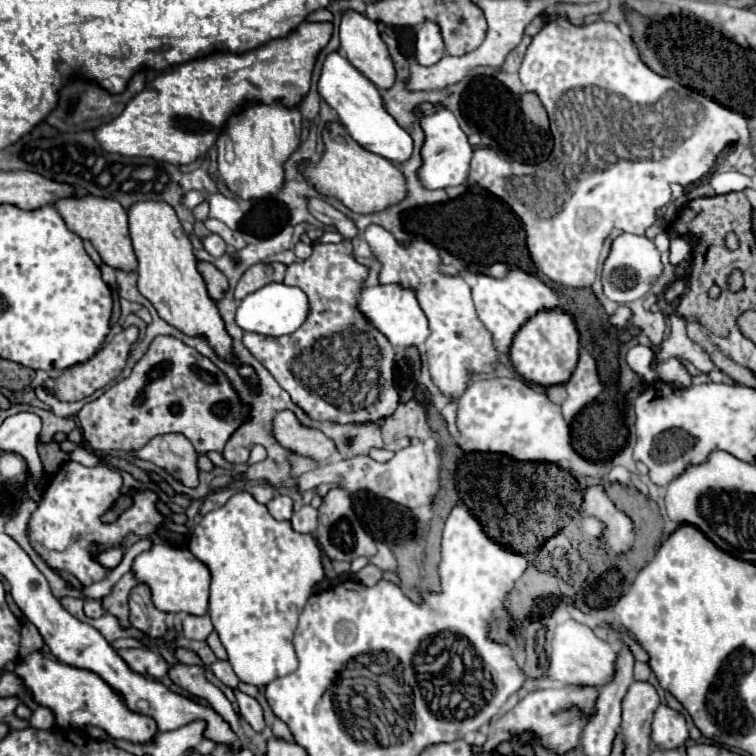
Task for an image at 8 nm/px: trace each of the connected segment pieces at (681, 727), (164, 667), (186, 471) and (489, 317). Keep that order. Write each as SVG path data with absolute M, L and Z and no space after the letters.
M659 704L653 716L653 732L651 740L659 748L677 748L689 738L685 716L667 704Z
M129 648L129 650L117 650L117 654L139 674L143 676L151 676L155 680L161 680L163 676L169 674L171 670L171 662L167 662L159 652L149 652L149 650L137 650L137 648Z
M163 434L147 442L143 448L129 452L135 458L149 460L155 466L163 468L183 486L197 488L199 468L197 468L197 452L191 442L183 434Z
M509 270L503 278L493 278L487 274L479 274L477 282L473 284L473 302L477 308L479 320L487 326L487 330L495 338L495 348L499 352L509 352L509 346L513 342L515 332L539 310L557 308L557 294L545 286L539 278L533 274L527 274L523 270Z

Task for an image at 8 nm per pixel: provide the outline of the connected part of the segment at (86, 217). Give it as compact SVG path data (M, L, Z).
M91 194L85 196L69 196L59 198L55 204L57 212L65 220L67 228L81 236L83 240L91 240L99 256L105 264L117 268L117 270L135 270L137 258L133 254L133 246L129 242L129 228L127 228L127 212L119 202L113 202L111 198L97 198Z

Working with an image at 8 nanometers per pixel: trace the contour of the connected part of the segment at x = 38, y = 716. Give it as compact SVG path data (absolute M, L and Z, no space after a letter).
M39 706L39 708L33 712L29 724L31 724L33 728L37 728L37 730L49 730L49 728L55 724L55 714L53 714L53 710L49 710L49 708L45 708L45 706Z

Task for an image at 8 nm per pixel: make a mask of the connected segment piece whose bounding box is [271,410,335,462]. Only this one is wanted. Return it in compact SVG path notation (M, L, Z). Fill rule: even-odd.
M281 410L275 414L271 422L271 434L285 450L315 462L327 460L335 452L333 440L329 440L317 428L303 426L291 410Z

